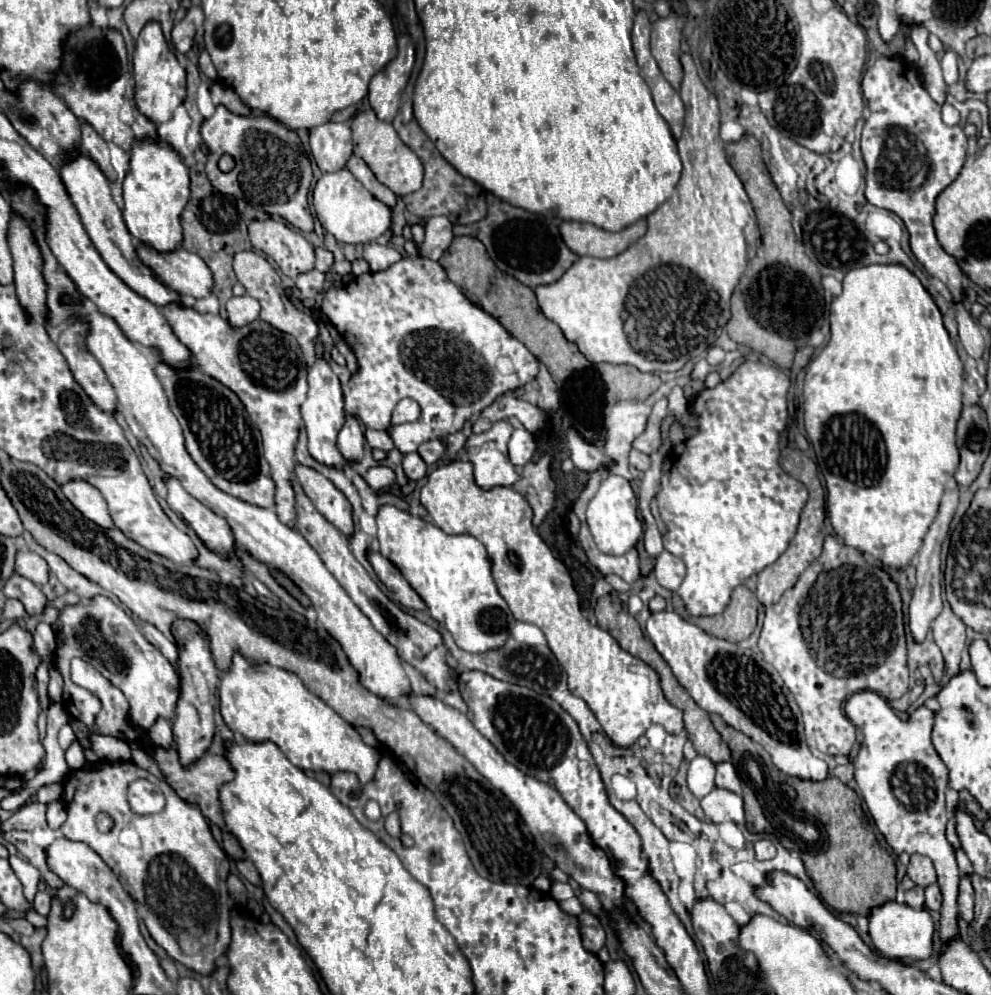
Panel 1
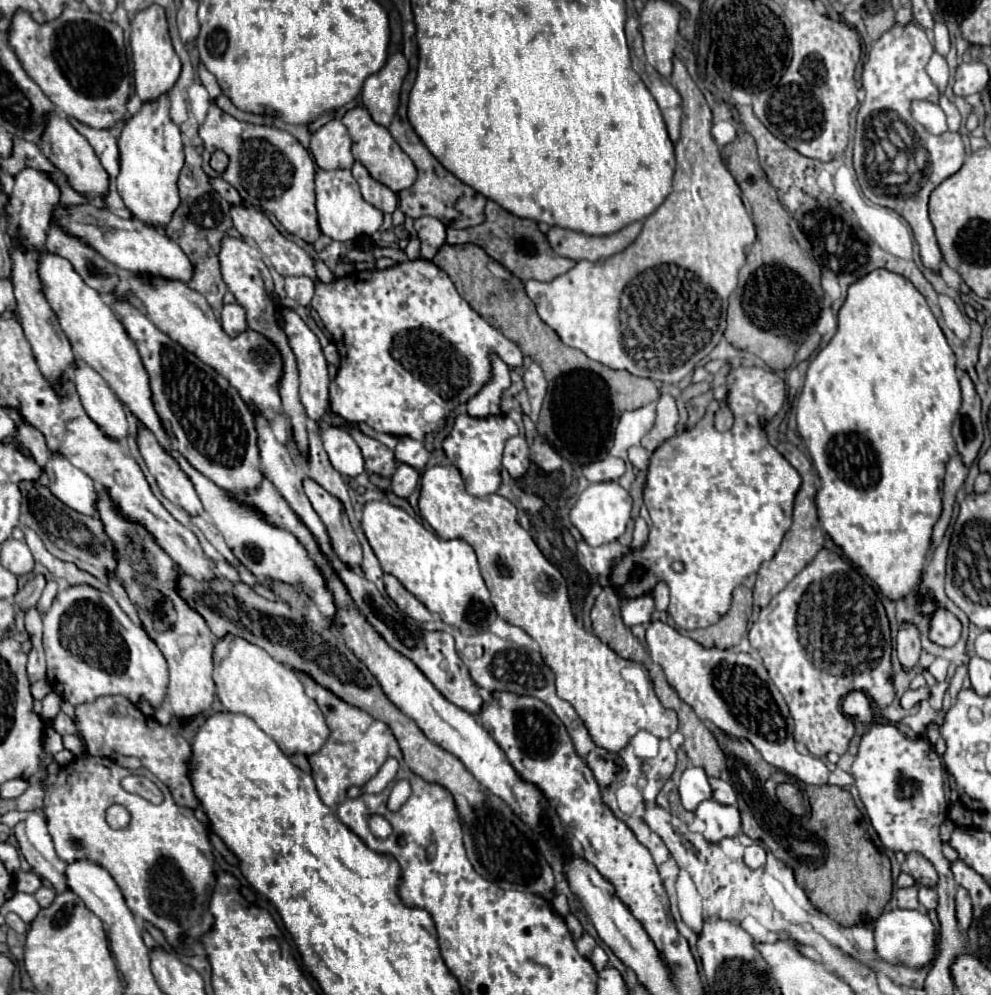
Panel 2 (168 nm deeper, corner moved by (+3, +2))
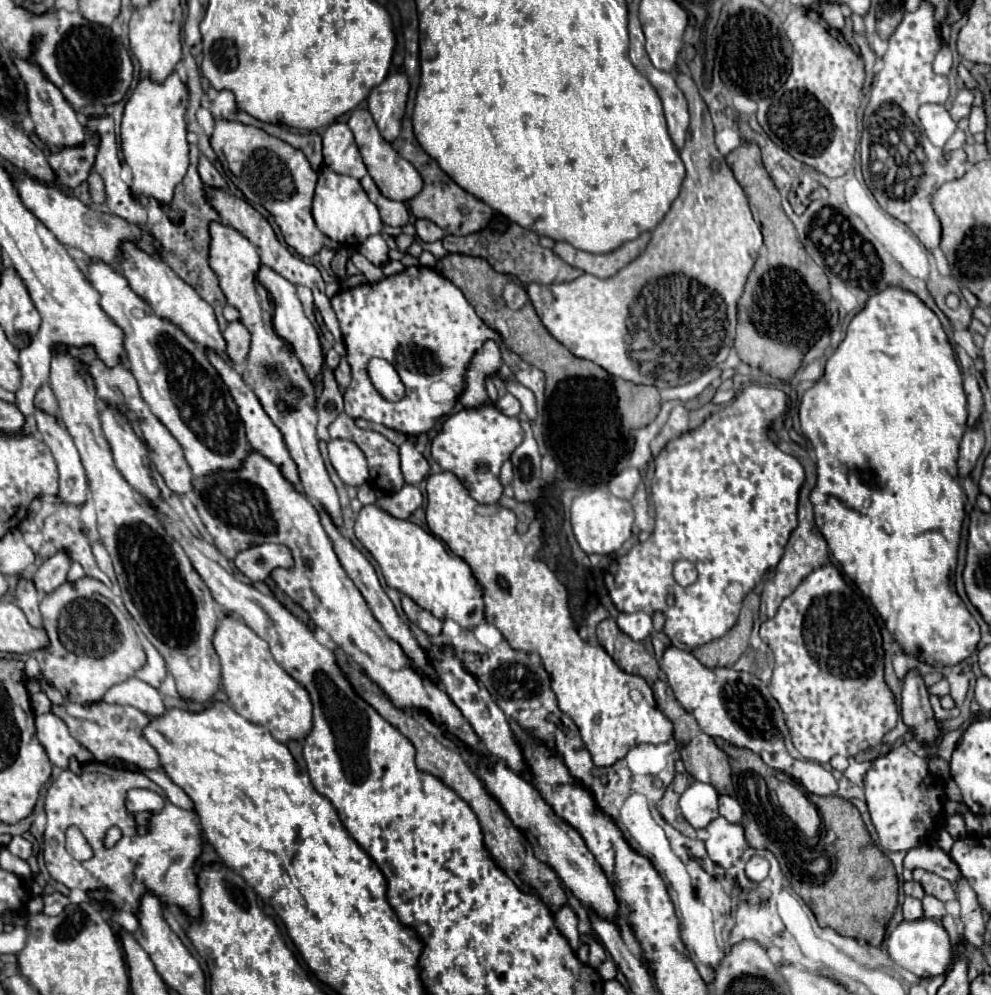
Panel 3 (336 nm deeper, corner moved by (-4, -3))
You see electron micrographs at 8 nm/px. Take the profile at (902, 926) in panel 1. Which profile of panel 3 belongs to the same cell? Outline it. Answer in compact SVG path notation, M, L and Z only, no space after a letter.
M922 917L916 921L902 921L888 937L888 955L898 967L908 969L924 979L942 975L954 959L954 951L946 929L942 927L940 921L928 919L928 917Z

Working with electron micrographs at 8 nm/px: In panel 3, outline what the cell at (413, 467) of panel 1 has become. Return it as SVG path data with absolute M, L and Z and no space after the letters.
M404 485L398 493L376 499L374 505L380 507L382 511L388 511L396 519L408 519L422 505L422 501L424 501L424 497L418 487Z

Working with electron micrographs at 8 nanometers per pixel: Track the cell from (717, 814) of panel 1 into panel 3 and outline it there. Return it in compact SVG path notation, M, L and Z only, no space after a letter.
M718 817L706 827L706 831L706 851L720 867L732 867L748 847L740 823L728 823L726 819Z

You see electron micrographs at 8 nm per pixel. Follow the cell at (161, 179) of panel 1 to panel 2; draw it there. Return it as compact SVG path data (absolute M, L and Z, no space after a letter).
M167 94L155 102L143 104L141 110L131 116L119 134L119 154L121 172L117 176L117 192L125 206L131 210L133 218L145 224L167 226L171 214L179 206L177 178L179 170L183 168L183 140L179 126L175 126L169 118Z

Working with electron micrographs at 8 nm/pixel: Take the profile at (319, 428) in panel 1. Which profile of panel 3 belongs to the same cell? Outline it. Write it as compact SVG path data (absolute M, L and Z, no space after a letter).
M260 265L260 271L258 271L258 281L266 287L268 295L272 297L274 301L274 329L276 333L288 341L296 353L296 357L300 359L300 363L304 365L306 373L310 375L310 379L314 379L314 375L320 371L320 365L322 365L322 349L320 349L320 341L318 341L318 333L314 329L314 325L308 321L308 317L304 315L302 311L302 303L296 295L296 285L290 283L288 279L284 279L282 275L278 275L274 269L266 267L266 265Z

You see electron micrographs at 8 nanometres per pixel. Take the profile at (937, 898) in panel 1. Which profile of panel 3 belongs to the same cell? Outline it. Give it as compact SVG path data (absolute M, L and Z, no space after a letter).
M926 895L922 899L922 909L924 909L924 917L930 917L930 919L942 919L946 915L946 909L944 909L944 903L938 901L936 897L932 895Z

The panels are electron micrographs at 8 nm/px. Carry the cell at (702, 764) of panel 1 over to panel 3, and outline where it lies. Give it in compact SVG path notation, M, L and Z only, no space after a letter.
M692 783L680 797L680 811L694 829L706 827L718 817L716 789L708 783Z

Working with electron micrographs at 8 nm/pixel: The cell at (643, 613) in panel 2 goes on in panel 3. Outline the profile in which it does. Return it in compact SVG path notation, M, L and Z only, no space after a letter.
M620 613L616 623L626 635L636 641L646 639L652 633L652 617L646 613Z

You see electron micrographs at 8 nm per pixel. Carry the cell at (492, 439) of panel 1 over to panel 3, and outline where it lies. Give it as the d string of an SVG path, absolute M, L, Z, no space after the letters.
M482 405L474 409L462 409L450 415L438 435L432 439L432 459L444 469L454 473L460 483L470 491L478 503L498 503L502 495L500 467L522 443L524 431L516 417L508 417L496 409L496 405Z

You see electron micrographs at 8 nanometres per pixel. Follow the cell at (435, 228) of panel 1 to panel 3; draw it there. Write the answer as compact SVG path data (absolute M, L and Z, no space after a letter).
M418 219L416 221L416 236L423 242L432 243L442 240L444 231L436 223L430 223L428 219Z

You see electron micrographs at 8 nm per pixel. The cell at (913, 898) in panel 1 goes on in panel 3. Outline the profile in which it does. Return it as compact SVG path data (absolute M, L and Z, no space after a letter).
M906 897L904 905L902 905L902 911L904 911L906 921L922 919L922 903L918 899L914 899L914 897Z

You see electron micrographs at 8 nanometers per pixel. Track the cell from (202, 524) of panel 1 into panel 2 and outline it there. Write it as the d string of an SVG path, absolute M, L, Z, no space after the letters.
M139 424L139 450L145 458L149 472L155 476L161 494L183 508L189 516L199 516L203 512L203 504L195 494L191 480L179 470L177 462L159 446L157 438Z

